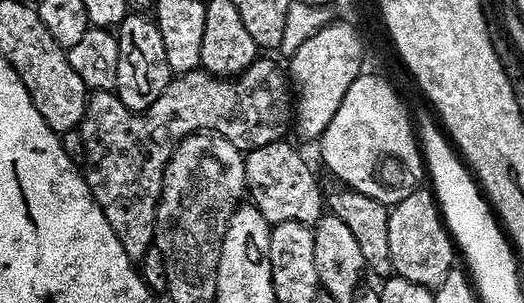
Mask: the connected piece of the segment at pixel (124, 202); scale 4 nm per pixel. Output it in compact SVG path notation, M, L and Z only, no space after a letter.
M258 57L242 75L232 77L222 77L219 75L211 75L204 69L188 71L182 75L170 78L169 83L165 86L165 92L159 96L151 104L146 111L132 111L123 105L123 101L118 99L113 91L93 91L86 98L85 112L81 118L80 133L85 146L85 162L83 164L83 174L87 185L93 194L93 200L99 205L99 209L103 209L103 217L107 217L107 221L111 225L111 229L115 229L115 233L119 237L119 245L123 245L123 249L127 253L127 257L134 261L141 261L147 253L149 247L155 243L155 228L157 225L157 206L161 200L161 190L163 189L163 177L167 165L171 161L171 157L175 153L175 149L189 135L194 133L216 133L221 135L227 141L231 141L231 145L235 145L238 151L248 153L259 149L259 145L271 145L272 143L282 142L286 138L285 135L291 131L291 87L287 82L287 75L284 70L281 71L265 57Z

